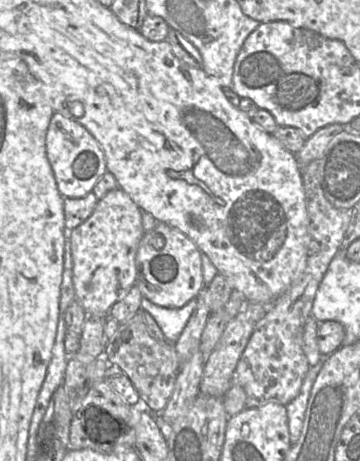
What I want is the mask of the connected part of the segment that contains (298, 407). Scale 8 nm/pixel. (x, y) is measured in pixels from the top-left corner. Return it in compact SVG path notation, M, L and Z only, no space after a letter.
M323 360L317 365L310 366L299 395L286 405L290 442L292 445L297 443L301 435L311 390L322 366Z

